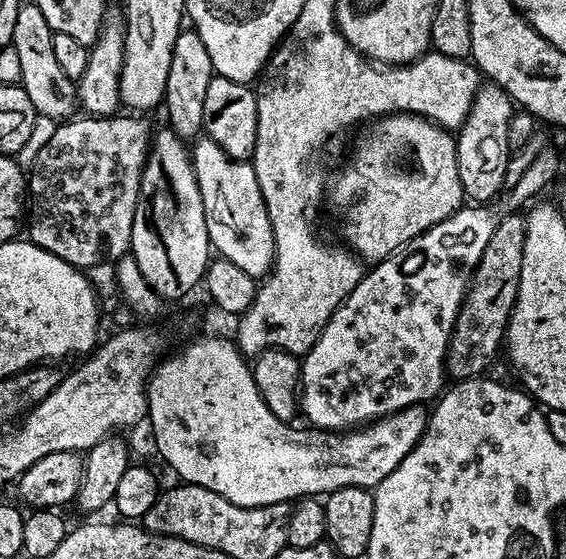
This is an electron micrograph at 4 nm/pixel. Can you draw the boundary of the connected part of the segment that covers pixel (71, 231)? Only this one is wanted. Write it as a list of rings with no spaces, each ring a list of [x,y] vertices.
[[[79,115],[56,124],[53,139],[41,147],[41,155],[31,164],[29,239],[70,265],[114,263],[128,256],[131,248],[133,219],[153,129],[139,118],[142,116],[123,116]]]

